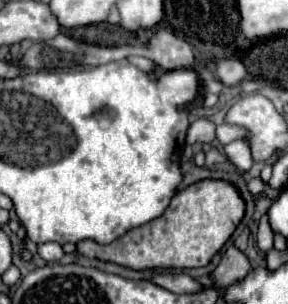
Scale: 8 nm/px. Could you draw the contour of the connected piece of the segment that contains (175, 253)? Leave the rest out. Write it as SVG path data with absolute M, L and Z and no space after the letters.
M201 180L185 190L177 192L165 210L165 214L145 226L129 230L123 238L99 246L93 240L77 244L77 252L87 258L99 258L131 270L153 270L153 268L201 268L229 240L237 224L245 214L245 202L239 192L223 180Z

